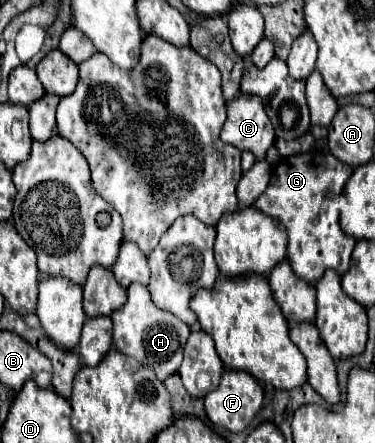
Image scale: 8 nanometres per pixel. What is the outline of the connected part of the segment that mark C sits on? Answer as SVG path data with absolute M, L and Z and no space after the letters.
M239 93L235 99L227 101L227 121L221 131L221 141L229 143L241 151L251 151L257 159L265 159L267 149L275 145L275 131L263 109L263 103L257 95Z

